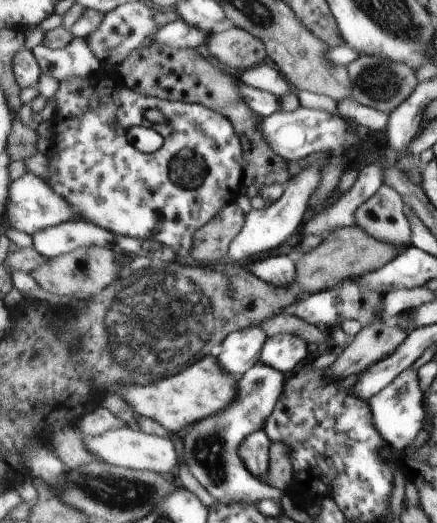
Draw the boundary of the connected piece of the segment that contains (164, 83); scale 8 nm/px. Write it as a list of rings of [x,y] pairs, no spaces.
[[[153,42],[147,47],[140,46],[118,65],[117,74],[127,86],[141,94],[158,96],[165,100],[202,104],[229,118],[245,148],[245,179],[241,183],[245,183],[246,186],[254,184],[260,188],[272,184],[284,186],[291,180],[289,160],[270,147],[270,142],[261,128],[263,117],[245,102],[239,76],[234,77],[226,73],[210,59],[202,57],[196,49],[176,49],[158,42]]]

